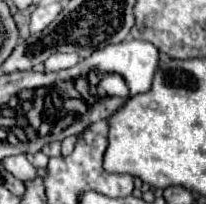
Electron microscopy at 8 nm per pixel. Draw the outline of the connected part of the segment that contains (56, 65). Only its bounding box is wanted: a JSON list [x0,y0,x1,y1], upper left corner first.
[44,54,80,72]

